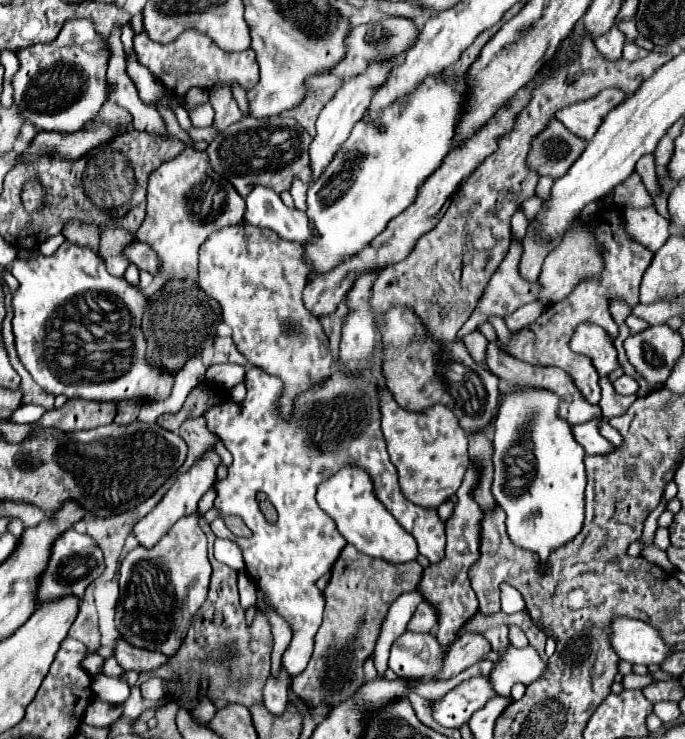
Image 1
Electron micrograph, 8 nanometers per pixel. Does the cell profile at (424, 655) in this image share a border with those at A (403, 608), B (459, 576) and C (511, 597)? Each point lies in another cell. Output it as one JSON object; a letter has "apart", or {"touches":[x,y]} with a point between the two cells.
{"A":{"touches":[391,647]},"B":{"touches":[439,641]},"C":"apart"}

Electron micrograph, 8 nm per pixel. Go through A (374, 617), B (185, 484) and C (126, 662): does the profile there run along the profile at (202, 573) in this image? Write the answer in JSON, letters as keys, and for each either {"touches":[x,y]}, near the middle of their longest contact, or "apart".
{"A":"apart","B":{"touches":[166,532]},"C":{"touches":[144,648]}}

